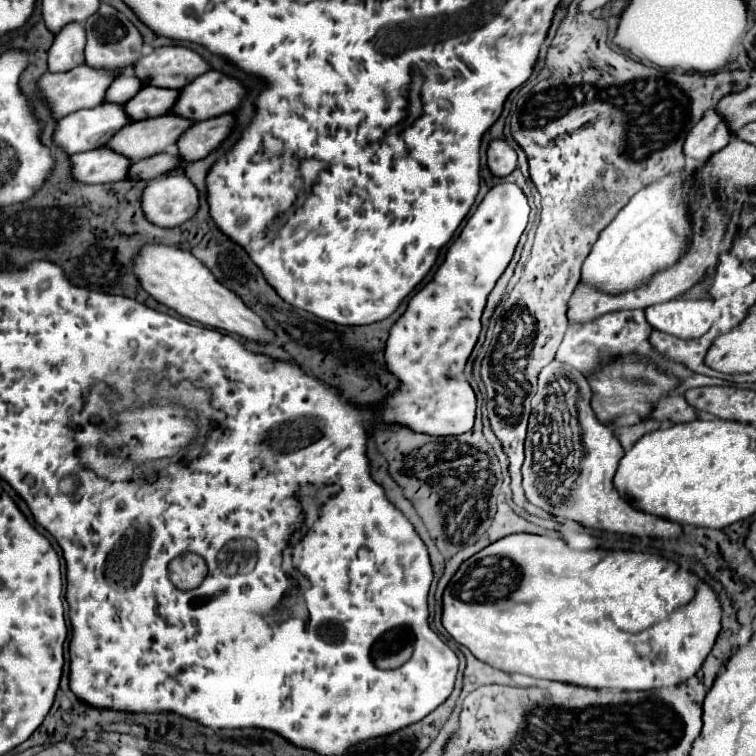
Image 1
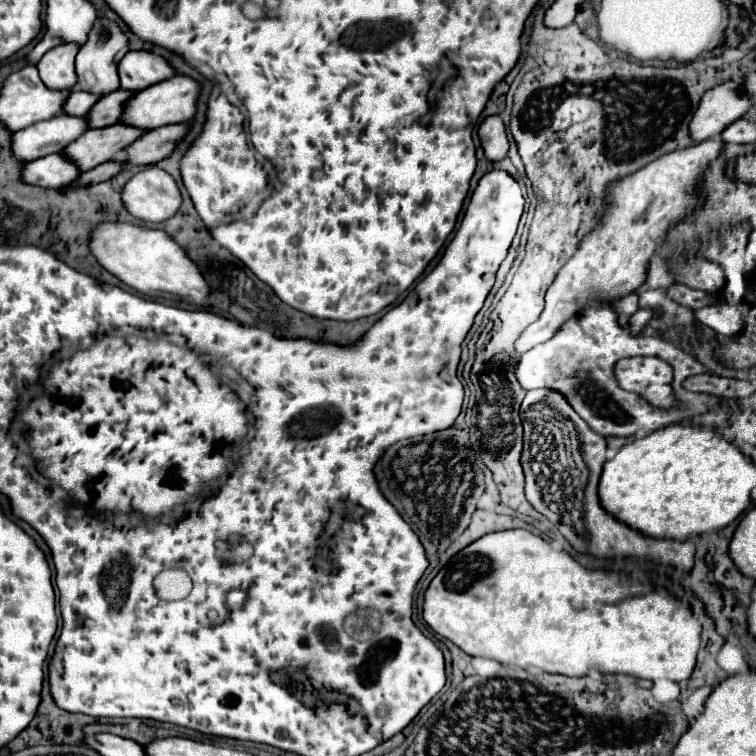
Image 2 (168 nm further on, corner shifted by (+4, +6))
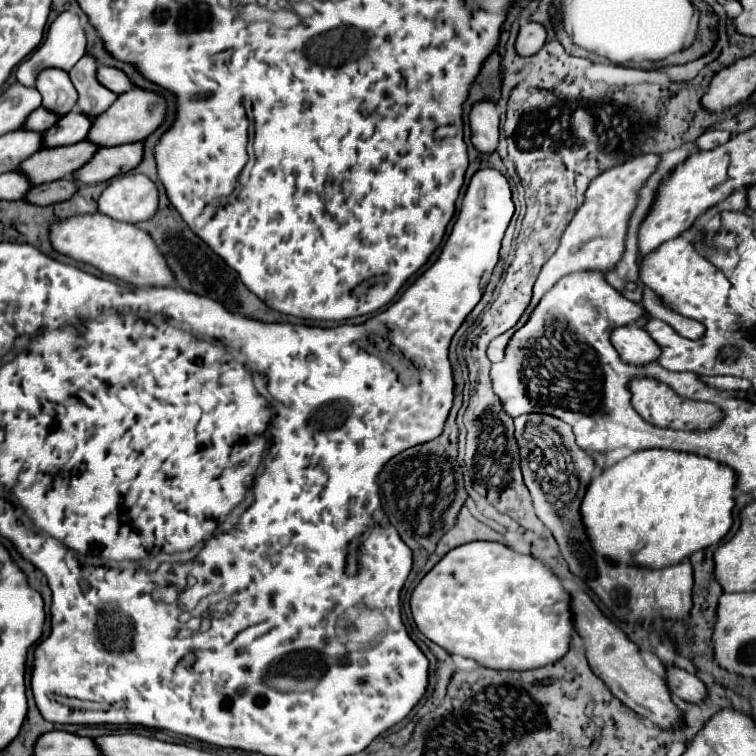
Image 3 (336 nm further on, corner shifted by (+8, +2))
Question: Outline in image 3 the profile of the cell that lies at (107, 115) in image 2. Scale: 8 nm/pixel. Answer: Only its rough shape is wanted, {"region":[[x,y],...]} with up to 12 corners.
{"region":[[73,108],[43,134],[43,146],[77,144],[93,120]]}

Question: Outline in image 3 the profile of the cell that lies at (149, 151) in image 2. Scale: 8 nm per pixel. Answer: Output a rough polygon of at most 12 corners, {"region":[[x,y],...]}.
{"region":[[143,144],[99,152],[75,172],[83,184],[127,174],[143,160]]}

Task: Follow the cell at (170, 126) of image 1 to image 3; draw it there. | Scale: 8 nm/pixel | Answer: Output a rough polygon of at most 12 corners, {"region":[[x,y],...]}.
{"region":[[83,140],[43,148],[23,170],[31,184],[73,176],[99,150]]}

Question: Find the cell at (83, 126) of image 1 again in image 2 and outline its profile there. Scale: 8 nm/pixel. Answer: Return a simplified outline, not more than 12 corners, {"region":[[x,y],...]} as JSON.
{"region":[[57,114],[13,132],[23,164],[61,152],[87,130],[83,116]]}

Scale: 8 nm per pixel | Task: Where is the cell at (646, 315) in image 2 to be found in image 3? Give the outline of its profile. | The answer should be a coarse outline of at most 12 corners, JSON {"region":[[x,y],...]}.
{"region":[[635,324],[611,332],[619,356],[633,365],[655,361],[661,350]]}

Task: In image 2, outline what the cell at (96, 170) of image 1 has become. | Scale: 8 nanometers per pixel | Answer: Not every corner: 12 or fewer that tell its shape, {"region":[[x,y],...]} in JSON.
{"region":[[61,154],[23,166],[21,182],[65,188],[77,180]]}

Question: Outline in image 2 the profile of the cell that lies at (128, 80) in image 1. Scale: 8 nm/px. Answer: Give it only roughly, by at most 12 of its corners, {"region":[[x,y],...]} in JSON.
{"region":[[83,90],[67,96],[61,112],[85,116],[101,96]]}

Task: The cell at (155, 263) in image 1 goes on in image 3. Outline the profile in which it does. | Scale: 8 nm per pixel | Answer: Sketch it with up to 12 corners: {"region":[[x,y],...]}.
{"region":[[85,214],[51,228],[73,260],[137,288],[177,286],[137,226]]}

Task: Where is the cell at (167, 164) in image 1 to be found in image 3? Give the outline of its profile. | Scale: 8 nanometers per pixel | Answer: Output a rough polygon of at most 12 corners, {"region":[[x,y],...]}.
{"region":[[73,178],[31,188],[25,200],[49,206],[77,192]]}

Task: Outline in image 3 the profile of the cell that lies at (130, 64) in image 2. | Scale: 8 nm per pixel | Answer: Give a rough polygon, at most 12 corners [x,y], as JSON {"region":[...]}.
{"region":[[99,66],[97,78],[115,94],[133,88],[131,78],[111,66]]}

